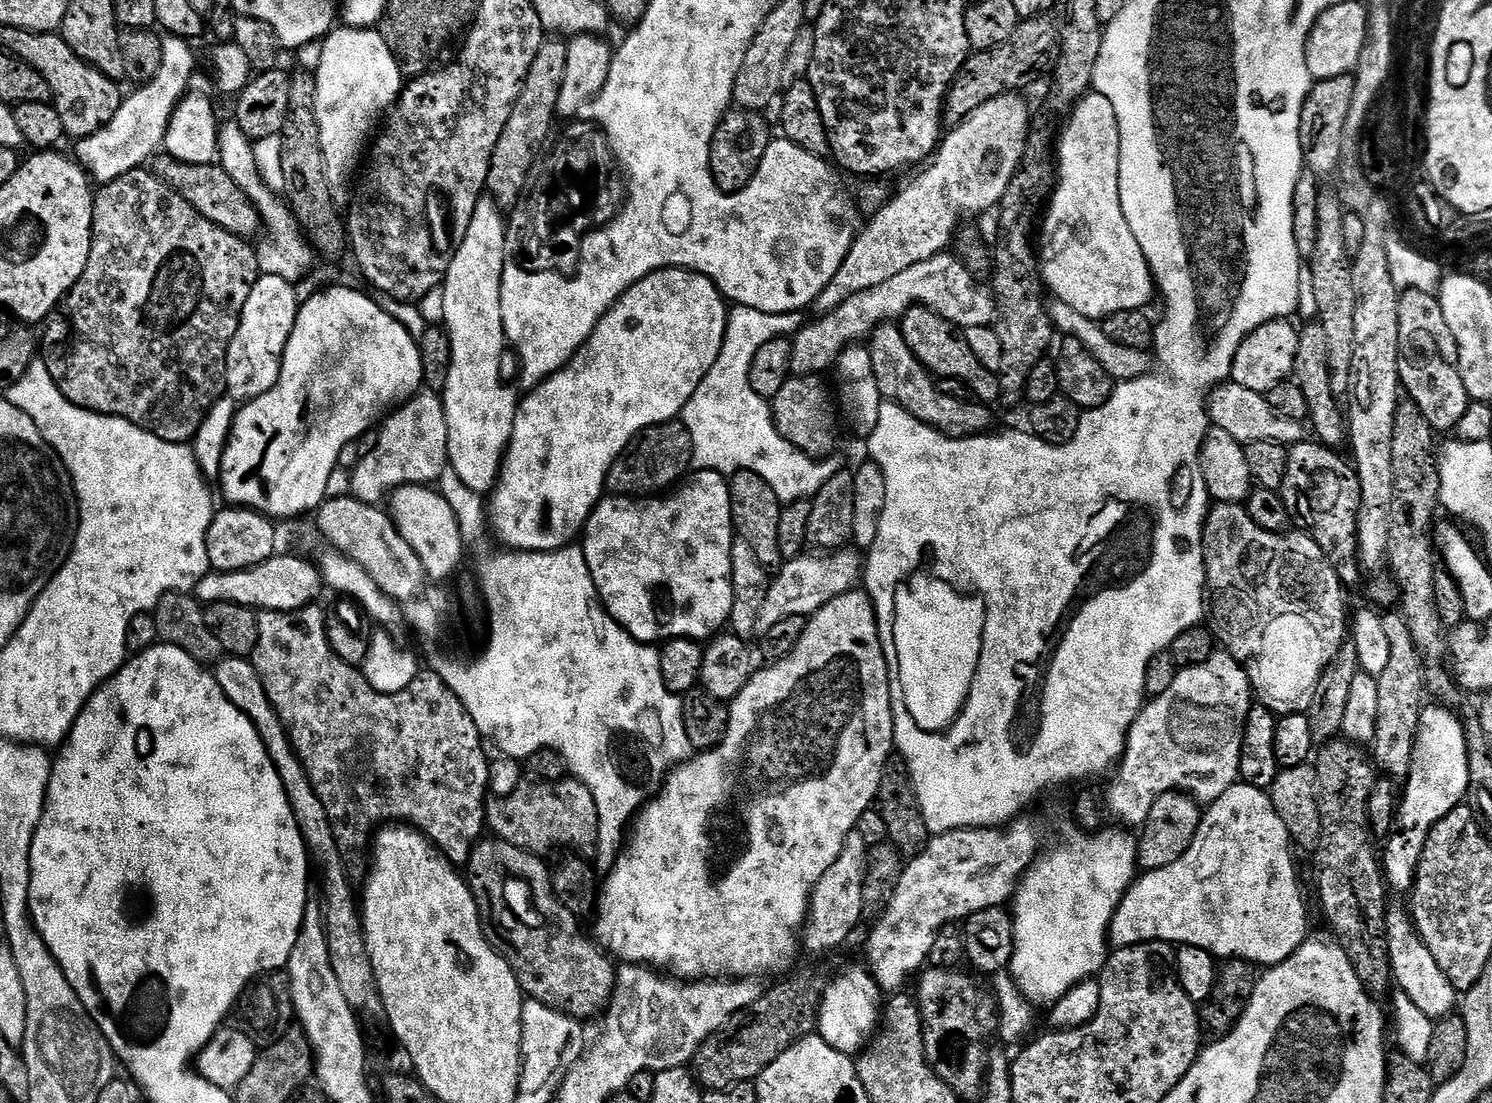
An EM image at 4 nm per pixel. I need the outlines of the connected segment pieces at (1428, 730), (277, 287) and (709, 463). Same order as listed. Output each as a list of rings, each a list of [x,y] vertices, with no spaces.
[[[1425,705],[1420,714],[1400,814],[1398,810],[1400,830],[1382,852],[1382,868],[1389,883],[1397,878],[1408,883],[1415,879],[1419,857],[1429,843],[1433,826],[1465,801],[1463,798],[1472,786],[1463,721],[1449,707],[1431,705]]]
[[[261,275],[246,306],[240,315],[240,325],[230,342],[228,369],[226,370],[226,392],[237,402],[257,400],[280,380],[284,351],[290,342],[290,334],[300,312],[301,297],[296,297],[297,285],[286,278]]]
[[[737,307],[731,313],[728,339],[718,362],[704,377],[682,413],[682,423],[692,435],[695,463],[700,464],[701,469],[725,474],[757,472],[785,505],[815,497],[838,471],[837,465],[809,456],[782,435],[776,427],[773,405],[759,396],[752,385],[752,363],[762,346],[785,334],[796,334],[805,324],[804,312],[775,316]]]

